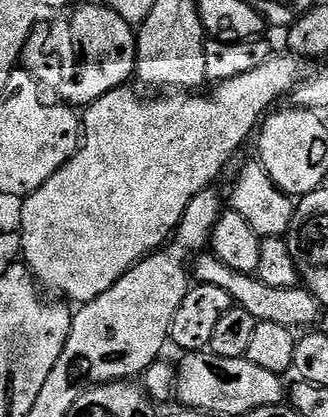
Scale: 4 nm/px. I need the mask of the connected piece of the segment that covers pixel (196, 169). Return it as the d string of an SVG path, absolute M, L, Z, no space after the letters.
M273 55L261 67L253 71L247 71L245 75L218 82L212 88L215 90L208 97L195 97L199 95L191 91L175 91L170 95L151 95L155 97L149 98L148 101L142 101L131 90L131 87L124 87L109 91L105 95L101 95L101 99L97 99L93 104L86 106L81 113L81 140L77 152L41 188L30 193L28 197L22 198L21 201L23 210L19 213L17 232L23 244L22 260L27 268L31 270L40 286L44 290L56 289L60 293L56 294L68 302L86 303L97 299L97 295L105 295L105 291L109 291L109 287L113 287L113 283L117 283L117 279L121 279L121 275L125 275L130 271L137 262L142 261L144 257L151 256L156 249L161 249L168 244L173 236L173 231L178 229L181 219L185 215L185 207L189 207L189 203L193 203L193 199L201 190L212 188L216 184L214 181L222 175L223 168L234 159L235 152L250 137L252 140L253 134L260 128L265 114L272 108L270 105L278 97L285 96L286 93L287 96L294 94L296 87L303 84L305 80L305 72L303 73L304 62L294 55L286 56Z

